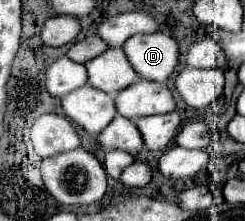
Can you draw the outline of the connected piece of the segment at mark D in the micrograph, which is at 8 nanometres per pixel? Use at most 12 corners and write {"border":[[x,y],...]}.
{"border":[[160,31],[130,37],[124,53],[140,77],[166,83],[178,43]]}

